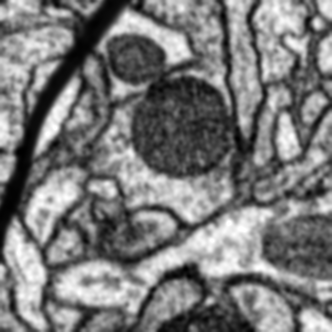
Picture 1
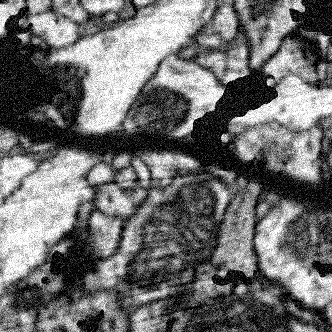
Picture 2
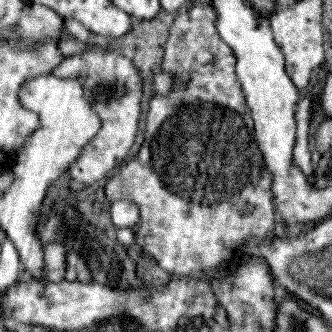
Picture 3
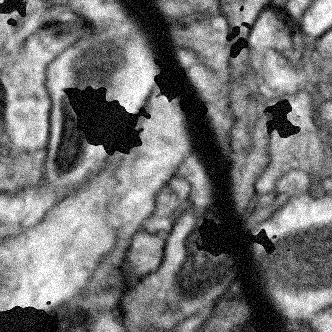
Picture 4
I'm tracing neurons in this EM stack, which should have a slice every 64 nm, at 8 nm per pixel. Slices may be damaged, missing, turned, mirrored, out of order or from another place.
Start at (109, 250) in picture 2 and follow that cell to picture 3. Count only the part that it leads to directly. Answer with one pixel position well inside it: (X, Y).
(76, 271)

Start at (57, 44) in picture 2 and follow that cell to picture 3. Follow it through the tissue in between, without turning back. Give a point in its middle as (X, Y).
(111, 82)

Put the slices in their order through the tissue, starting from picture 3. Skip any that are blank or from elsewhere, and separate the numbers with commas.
3, 1, 4, 2

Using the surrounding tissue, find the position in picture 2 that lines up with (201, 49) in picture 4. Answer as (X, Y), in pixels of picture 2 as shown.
(219, 73)

